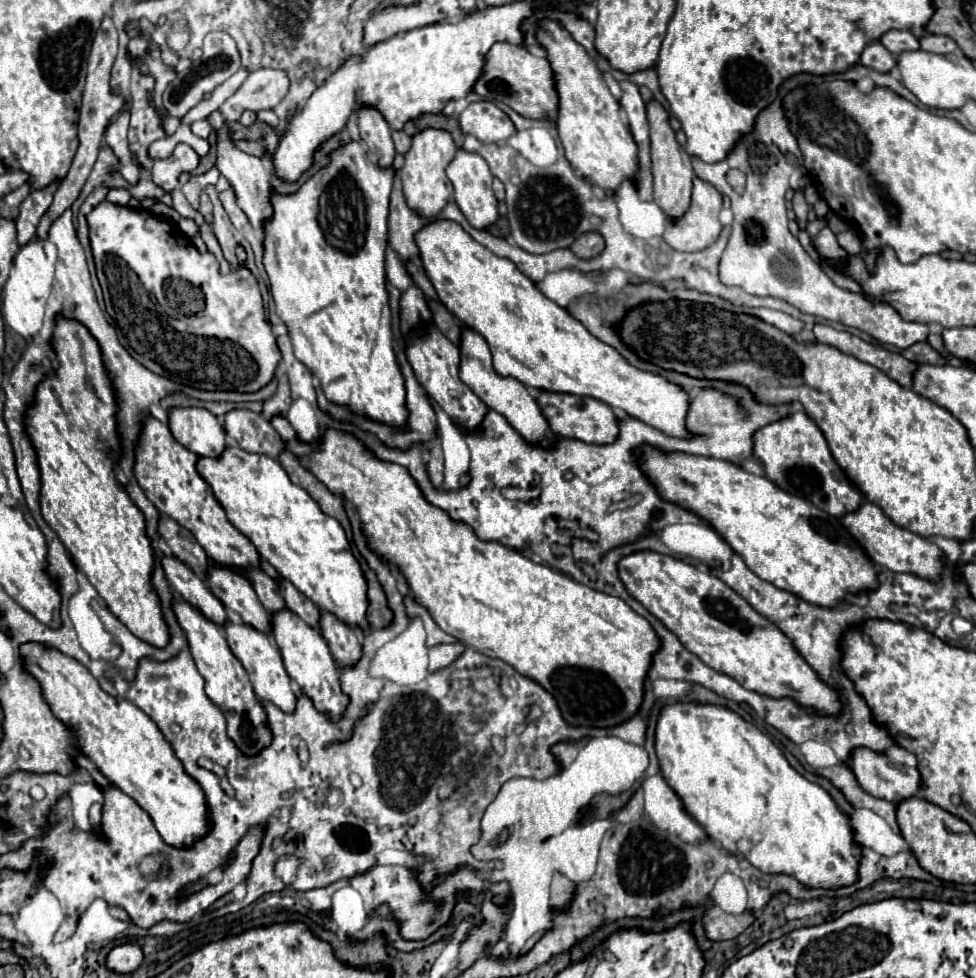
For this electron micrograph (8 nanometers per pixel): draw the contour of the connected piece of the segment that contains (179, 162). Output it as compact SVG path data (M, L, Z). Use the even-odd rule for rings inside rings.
M177 144L173 154L167 160L157 160L151 168L151 178L165 192L171 192L179 184L179 176L183 172L195 170L199 164L197 152L187 144Z

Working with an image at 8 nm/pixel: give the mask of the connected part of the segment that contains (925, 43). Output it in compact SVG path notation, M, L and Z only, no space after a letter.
M937 34L923 36L919 42L921 42L921 50L933 52L933 54L949 54L949 52L953 52L957 48L957 44L951 38L937 36Z

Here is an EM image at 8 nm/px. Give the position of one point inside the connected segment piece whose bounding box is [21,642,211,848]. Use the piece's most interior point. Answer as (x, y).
(127, 747)

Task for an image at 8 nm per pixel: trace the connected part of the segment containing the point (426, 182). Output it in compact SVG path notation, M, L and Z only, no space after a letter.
M423 130L421 134L413 136L411 150L405 154L405 166L401 168L401 180L403 180L403 194L413 212L425 218L437 216L445 204L449 202L453 194L453 186L449 178L445 176L445 168L453 160L457 148L453 144L453 138L449 132L443 130Z

